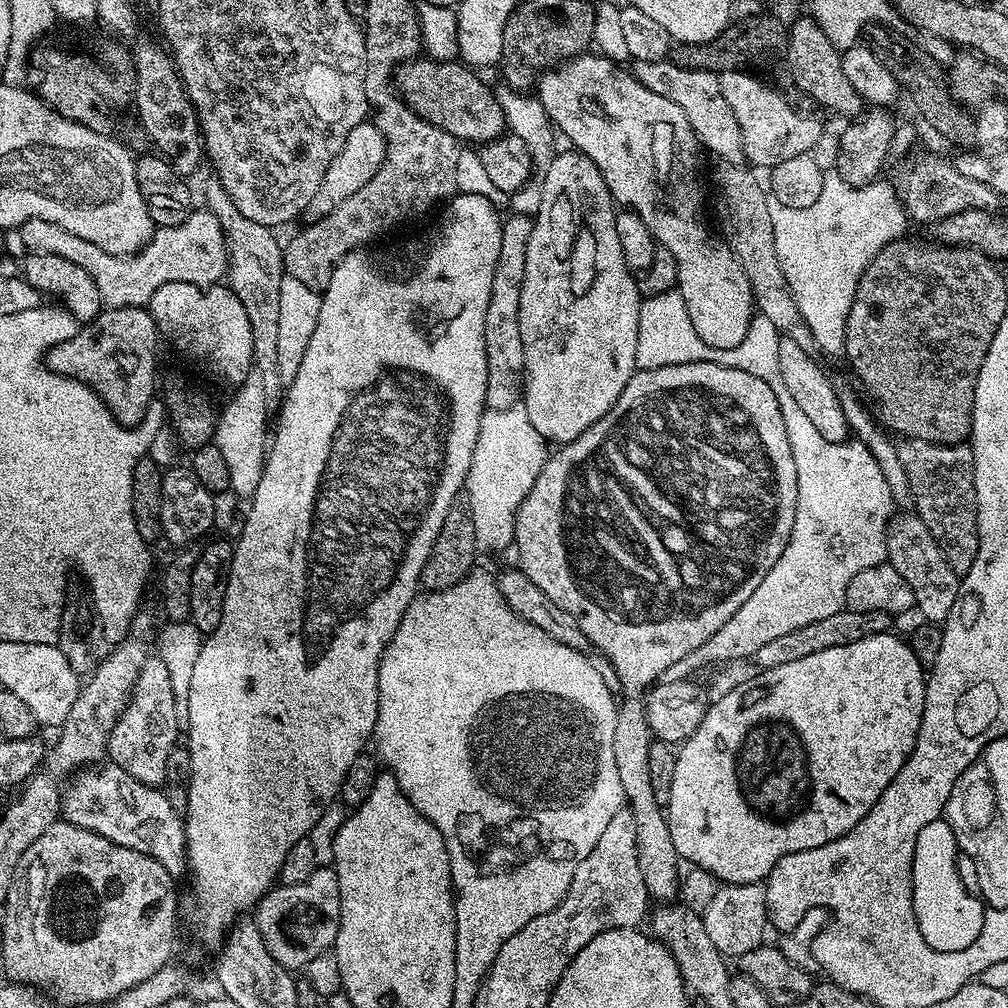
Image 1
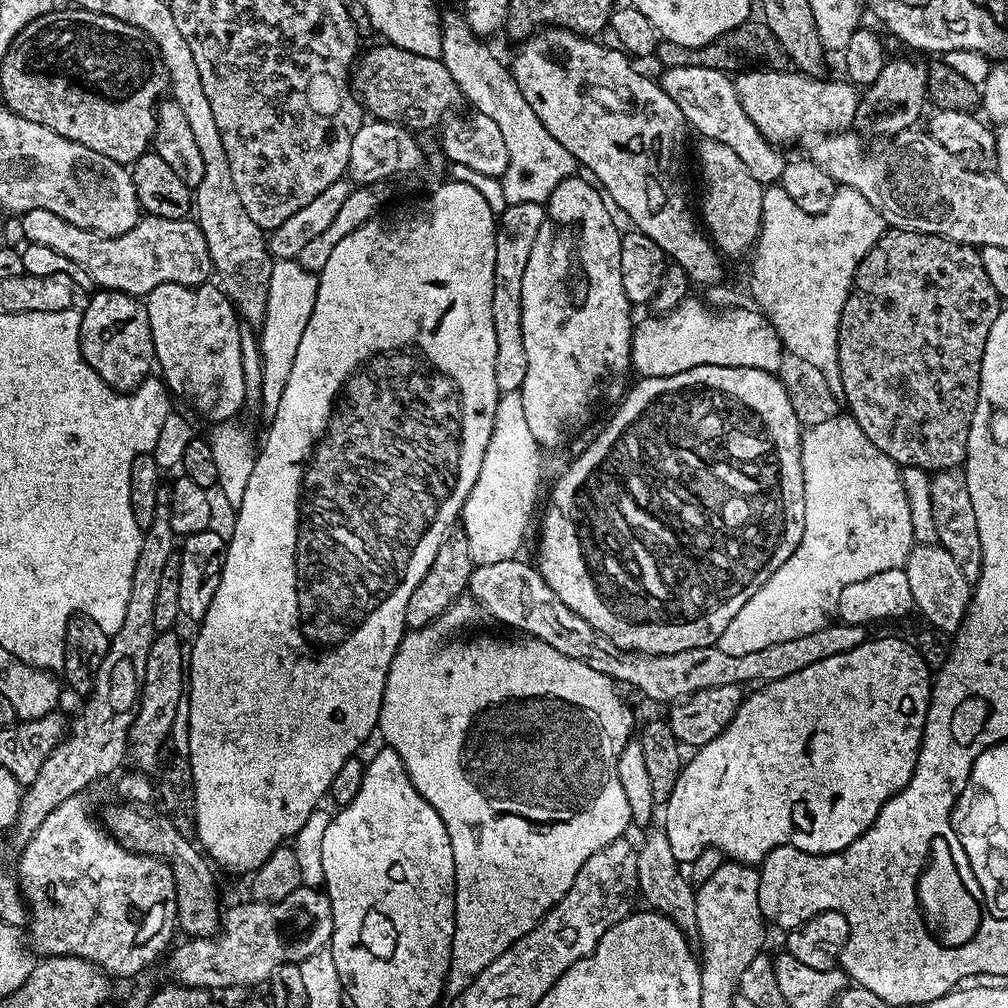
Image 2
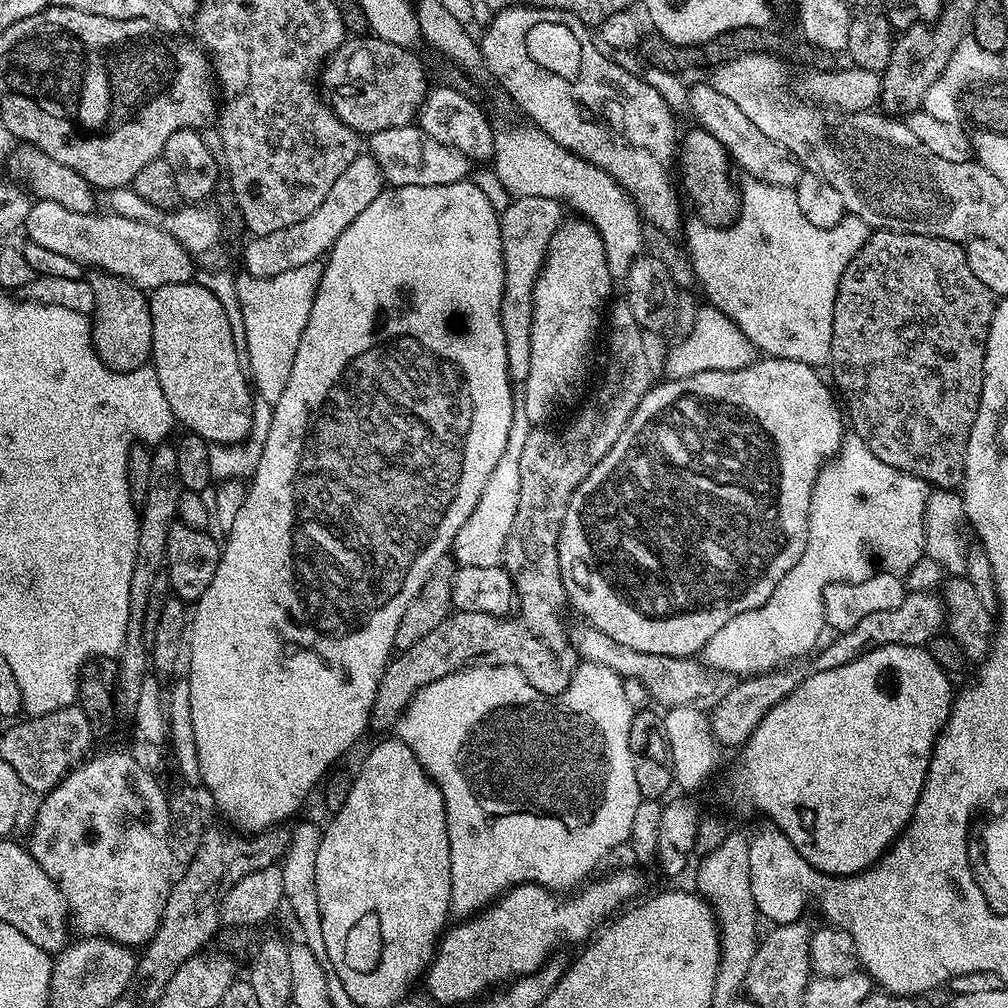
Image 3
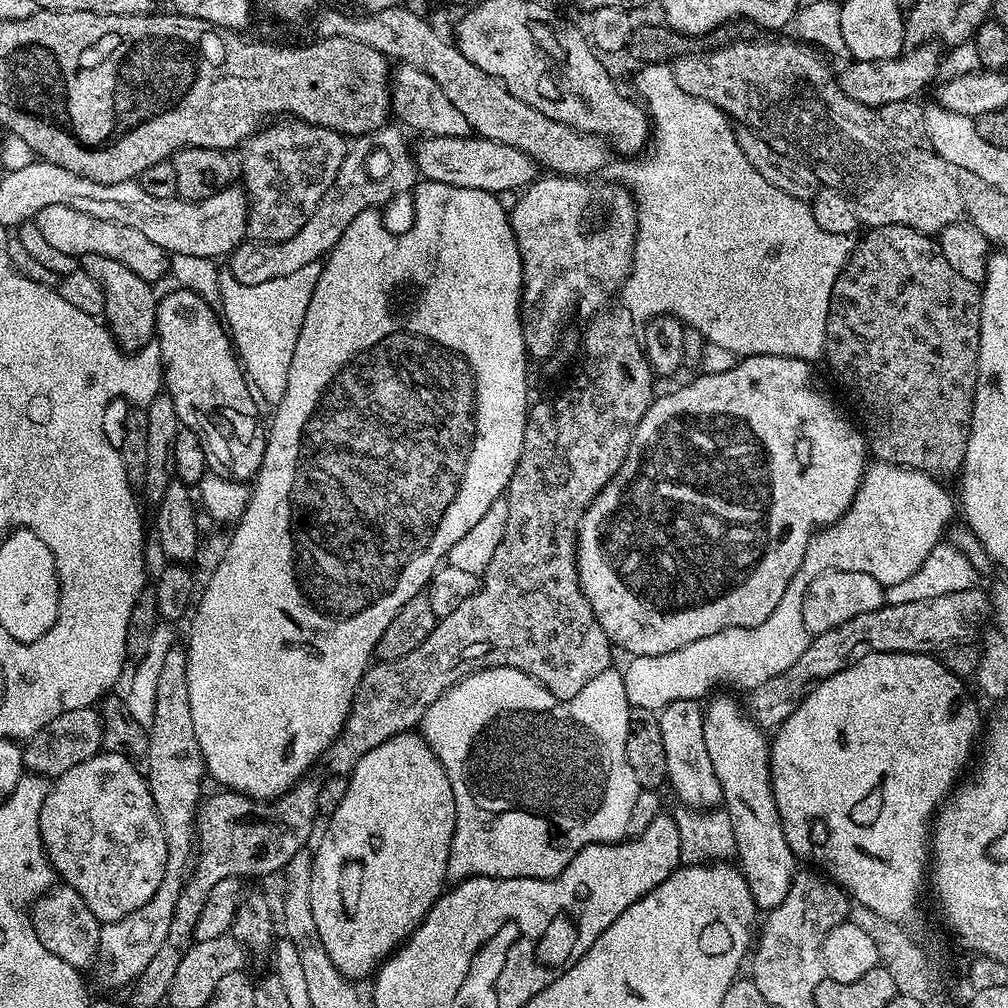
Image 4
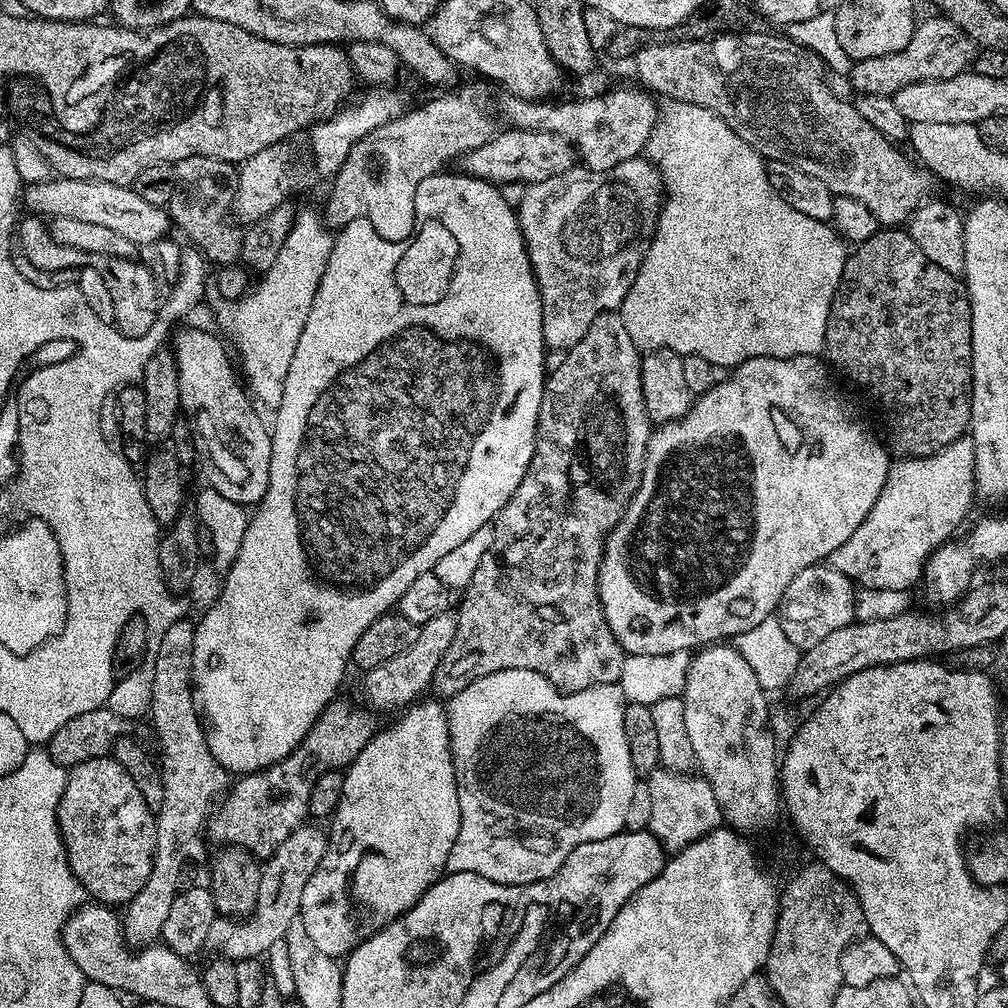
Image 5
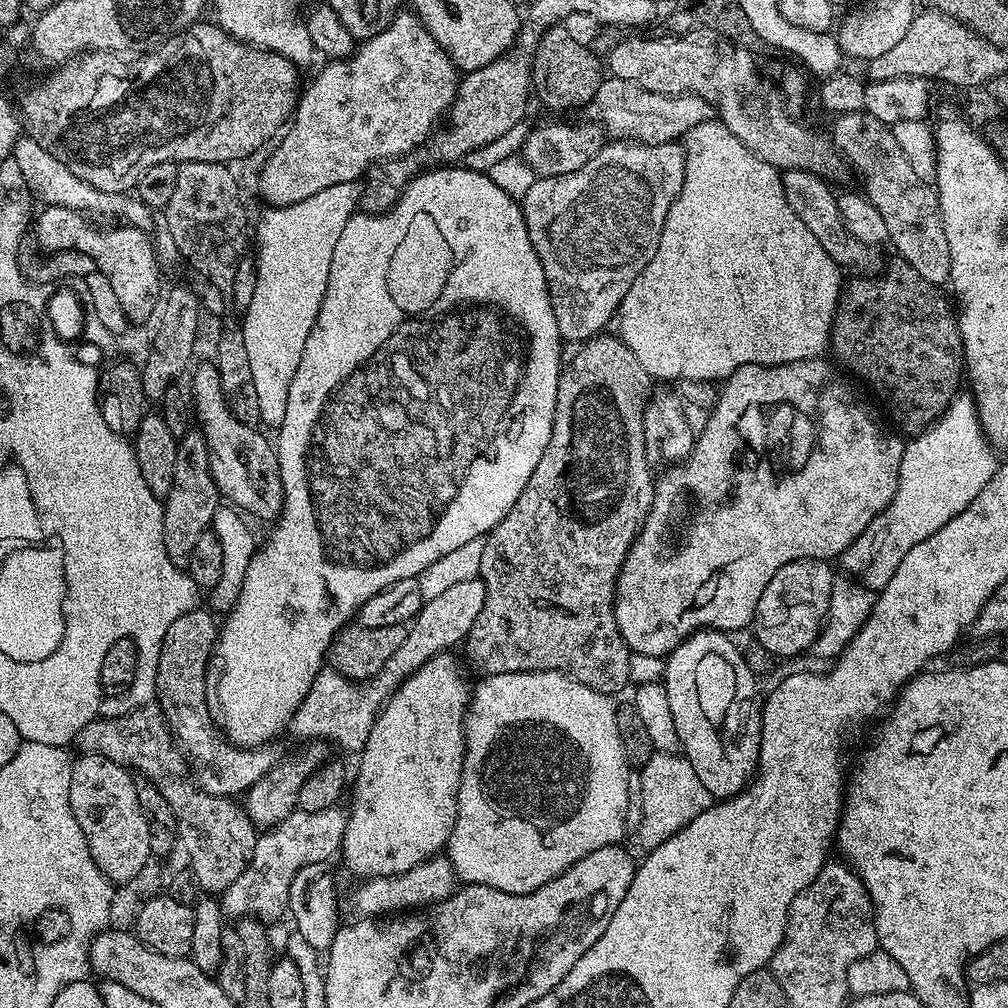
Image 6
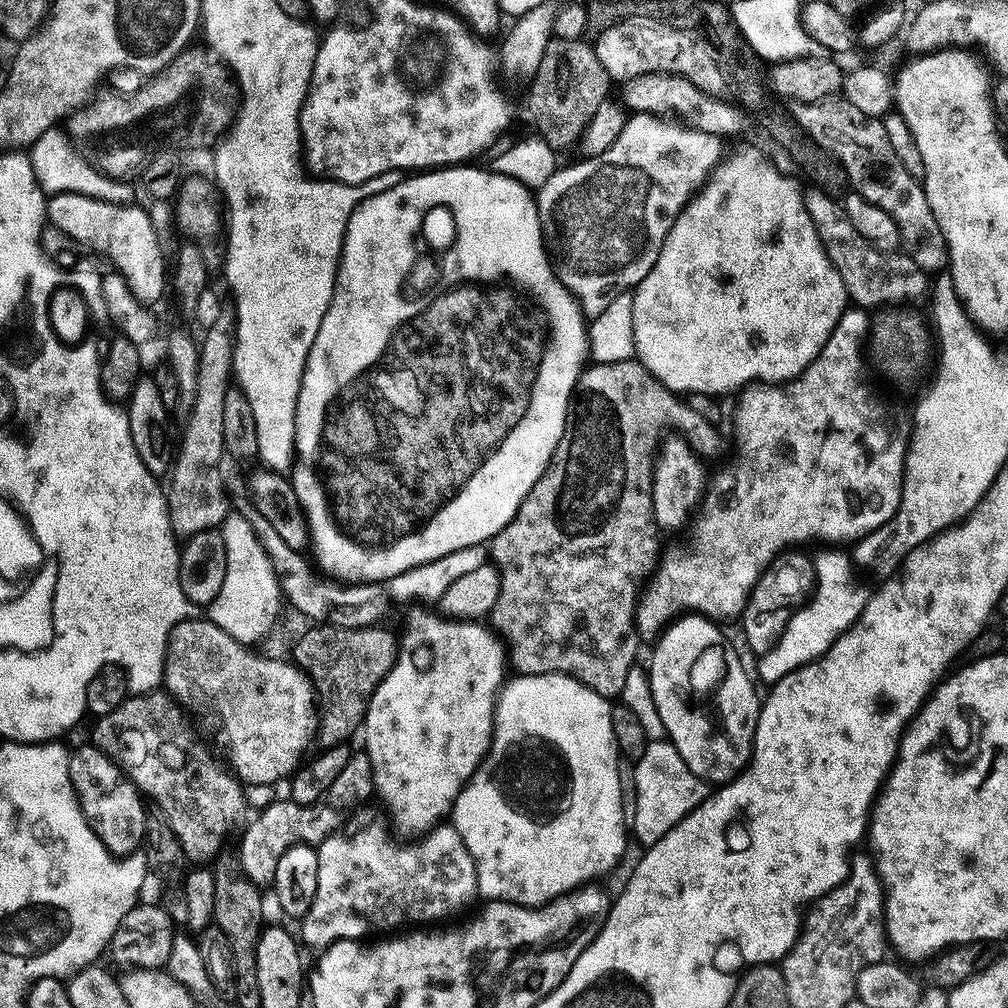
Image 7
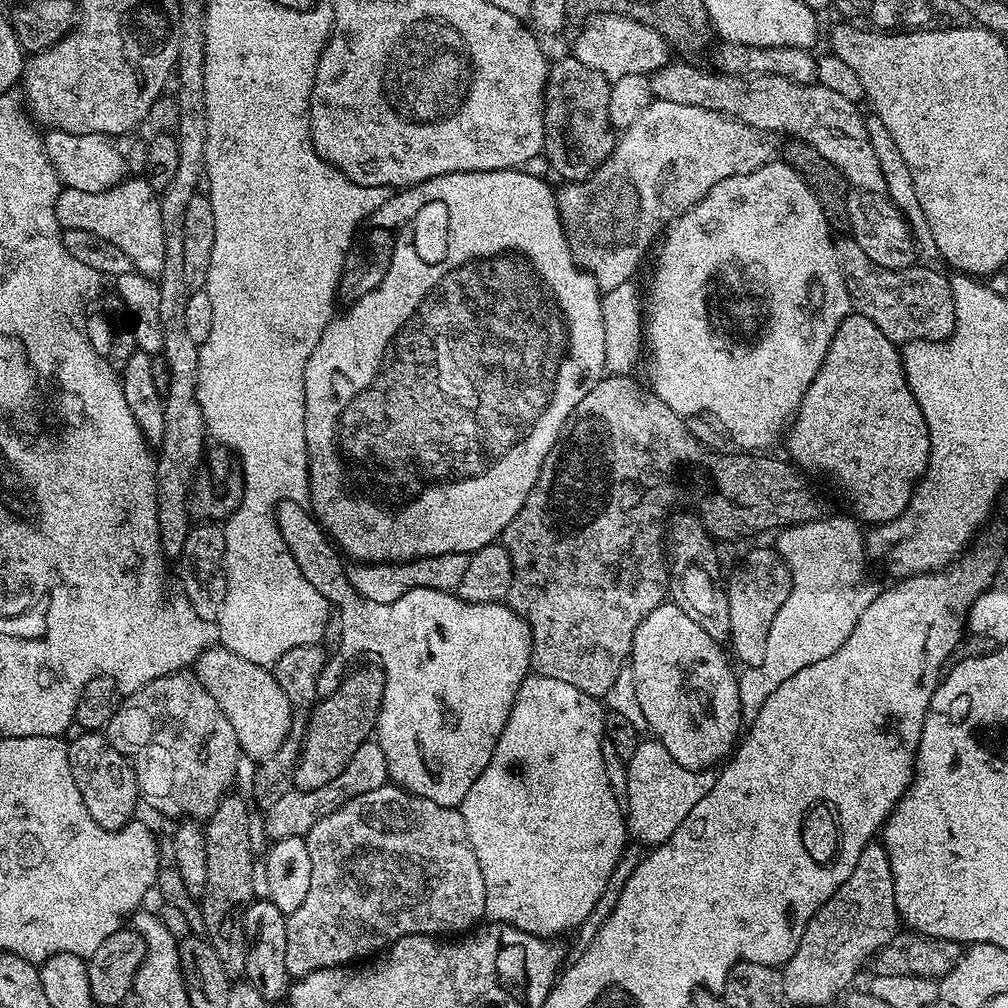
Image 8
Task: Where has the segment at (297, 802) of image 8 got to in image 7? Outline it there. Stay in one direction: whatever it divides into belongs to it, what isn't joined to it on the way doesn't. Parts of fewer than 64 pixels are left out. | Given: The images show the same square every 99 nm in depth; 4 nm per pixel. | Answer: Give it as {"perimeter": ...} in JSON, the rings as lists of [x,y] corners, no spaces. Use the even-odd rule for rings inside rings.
{"perimeter":[[[363,750],[353,751],[350,762],[346,762],[346,770],[342,770],[339,780],[332,787],[330,793],[330,801],[336,808],[331,808],[328,802],[319,804],[295,804],[291,798],[284,798],[277,804],[272,804],[269,808],[264,808],[252,821],[248,824],[248,829],[244,832],[244,837],[240,840],[240,853],[238,859],[240,868],[243,869],[244,875],[257,886],[268,886],[275,881],[276,867],[282,858],[282,854],[286,854],[286,850],[290,850],[295,844],[311,844],[319,846],[327,836],[331,836],[345,823],[344,812],[340,808],[352,808],[359,800],[364,800],[369,795],[373,795],[374,785],[372,783],[372,767],[370,766],[370,755]]]}

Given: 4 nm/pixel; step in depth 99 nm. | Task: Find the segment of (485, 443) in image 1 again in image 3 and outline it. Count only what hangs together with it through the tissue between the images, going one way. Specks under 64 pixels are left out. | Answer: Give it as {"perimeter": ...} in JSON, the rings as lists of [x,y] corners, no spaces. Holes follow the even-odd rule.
{"perimeter":[[[518,406],[514,410],[514,418],[510,422],[510,438],[506,442],[506,450],[502,454],[502,458],[498,458],[498,466],[494,466],[494,474],[490,474],[490,479],[486,482],[486,490],[482,490],[482,498],[478,498],[478,506],[474,506],[474,514],[470,514],[470,518],[466,518],[462,530],[458,530],[452,543],[450,555],[459,567],[503,565],[506,534],[510,534],[514,514],[518,514],[520,459],[522,458],[522,446],[526,446],[529,431],[530,425],[526,418],[526,410],[522,406]]]}

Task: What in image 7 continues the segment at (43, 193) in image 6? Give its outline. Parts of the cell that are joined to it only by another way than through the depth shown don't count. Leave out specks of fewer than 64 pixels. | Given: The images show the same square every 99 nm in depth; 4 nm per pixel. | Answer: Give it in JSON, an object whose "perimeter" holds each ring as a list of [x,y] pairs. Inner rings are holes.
{"perimeter":[[[55,128],[42,134],[38,142],[32,144],[28,155],[39,186],[46,194],[78,193],[110,204],[131,204],[135,201],[132,183],[115,180],[93,167],[91,161],[81,152],[71,137],[59,129]]]}

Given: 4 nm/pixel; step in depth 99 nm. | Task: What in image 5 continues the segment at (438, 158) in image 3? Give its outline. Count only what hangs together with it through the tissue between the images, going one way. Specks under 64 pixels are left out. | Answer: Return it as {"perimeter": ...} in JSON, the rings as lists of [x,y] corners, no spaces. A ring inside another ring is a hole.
{"perimeter":[[[509,127],[507,131],[497,131],[490,142],[460,157],[459,171],[463,175],[473,176],[479,180],[489,180],[497,186],[506,182],[530,185],[546,182],[546,178],[558,178],[558,174],[566,174],[566,170],[570,170],[577,163],[576,149],[570,142],[566,142],[566,138],[558,134],[513,127]]]}

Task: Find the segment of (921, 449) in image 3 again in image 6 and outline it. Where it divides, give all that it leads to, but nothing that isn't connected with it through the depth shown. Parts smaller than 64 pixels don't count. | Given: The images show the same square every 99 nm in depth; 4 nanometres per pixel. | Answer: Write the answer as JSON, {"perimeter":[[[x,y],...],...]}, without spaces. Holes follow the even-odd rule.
{"perimeter":[[[896,262],[877,280],[852,278],[843,285],[836,316],[832,320],[830,352],[833,352],[850,371],[861,376],[884,399],[888,412],[908,431],[919,434],[935,424],[961,391],[960,379],[965,379],[964,343],[954,304],[943,296],[937,285],[926,282],[918,270],[909,264]]]}

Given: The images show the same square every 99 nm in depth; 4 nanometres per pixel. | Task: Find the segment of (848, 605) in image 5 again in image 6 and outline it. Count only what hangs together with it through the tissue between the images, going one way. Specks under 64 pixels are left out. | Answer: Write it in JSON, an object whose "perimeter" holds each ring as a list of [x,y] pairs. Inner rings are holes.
{"perimeter":[[[795,560],[770,578],[756,607],[754,629],[759,647],[773,657],[796,656],[811,649],[828,618],[834,579],[832,566],[827,560]]]}

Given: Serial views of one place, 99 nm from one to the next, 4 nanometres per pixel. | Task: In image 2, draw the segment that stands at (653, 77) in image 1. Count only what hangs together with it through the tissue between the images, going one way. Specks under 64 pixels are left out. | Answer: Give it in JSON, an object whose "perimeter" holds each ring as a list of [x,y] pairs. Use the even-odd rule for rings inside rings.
{"perimeter":[[[678,66],[664,68],[658,76],[658,83],[666,94],[674,101],[674,106],[682,110],[685,125],[692,128],[705,140],[725,143],[741,158],[746,170],[763,186],[772,186],[777,183],[786,163],[781,149],[772,144],[746,118],[746,110],[742,110],[742,102],[738,102],[736,85],[733,77],[727,72],[706,70],[702,66]]]}

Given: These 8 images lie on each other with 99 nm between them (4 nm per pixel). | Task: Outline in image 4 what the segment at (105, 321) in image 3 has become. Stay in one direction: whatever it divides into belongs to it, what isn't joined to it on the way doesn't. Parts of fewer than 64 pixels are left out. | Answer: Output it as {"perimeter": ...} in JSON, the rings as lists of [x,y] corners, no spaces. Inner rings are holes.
{"perimeter":[[[86,254],[79,257],[79,267],[83,268],[98,286],[102,286],[104,295],[104,315],[106,327],[112,339],[121,350],[131,354],[142,346],[153,343],[156,335],[157,293],[152,293],[153,285],[149,281],[138,278],[134,270],[122,266],[122,262],[114,262],[114,258],[106,258],[103,254]]]}

